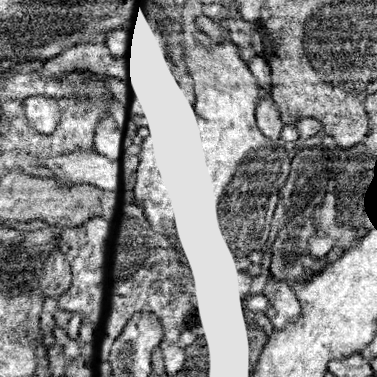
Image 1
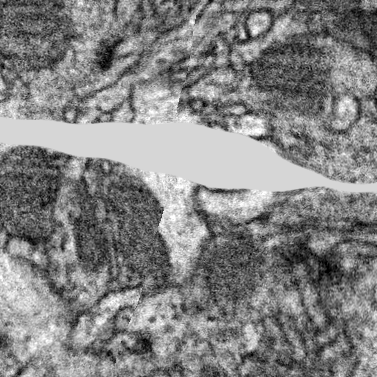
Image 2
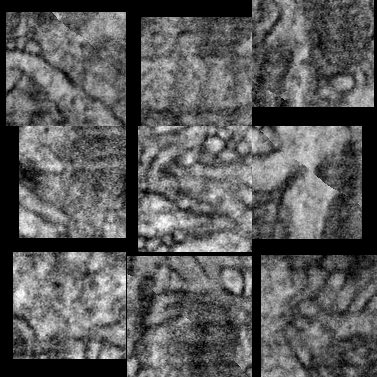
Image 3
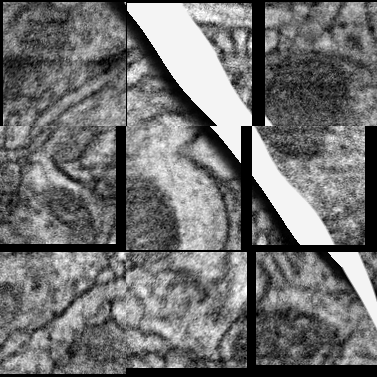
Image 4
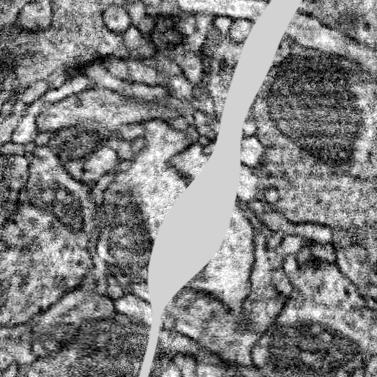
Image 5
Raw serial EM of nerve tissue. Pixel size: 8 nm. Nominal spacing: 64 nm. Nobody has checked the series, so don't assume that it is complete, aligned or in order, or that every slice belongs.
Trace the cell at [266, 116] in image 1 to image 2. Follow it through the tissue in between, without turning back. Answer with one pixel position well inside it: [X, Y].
[121, 114]

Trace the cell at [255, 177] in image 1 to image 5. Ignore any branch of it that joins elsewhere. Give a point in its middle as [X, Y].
[148, 228]

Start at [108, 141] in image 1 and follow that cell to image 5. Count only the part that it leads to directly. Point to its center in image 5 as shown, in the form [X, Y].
[246, 153]

